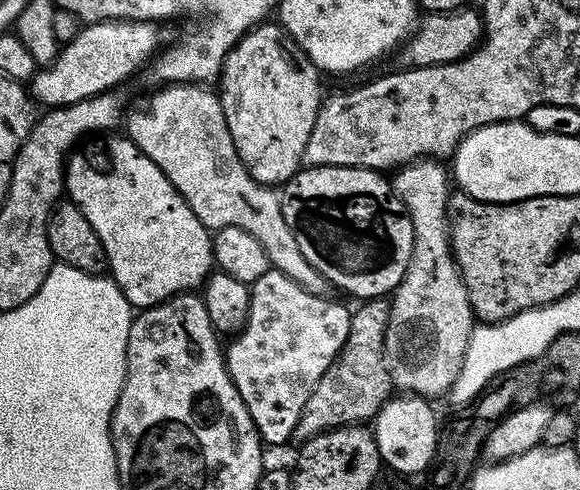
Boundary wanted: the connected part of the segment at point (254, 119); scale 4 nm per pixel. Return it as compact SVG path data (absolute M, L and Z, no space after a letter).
M263 22L259 24L251 32L247 32L244 38L240 38L240 42L236 42L234 49L226 55L226 60L222 64L222 74L220 77L220 85L222 84L220 99L222 109L224 110L224 118L228 122L228 134L232 134L232 142L236 146L236 154L240 154L240 162L244 162L248 174L252 174L252 178L256 182L271 186L281 186L288 183L303 167L304 150L308 146L308 137L312 134L312 126L316 126L316 114L324 99L322 84L318 79L320 79L318 67L310 61L308 54L304 54L304 50L300 50L297 42L291 40L288 33L282 29L282 25L277 22Z

